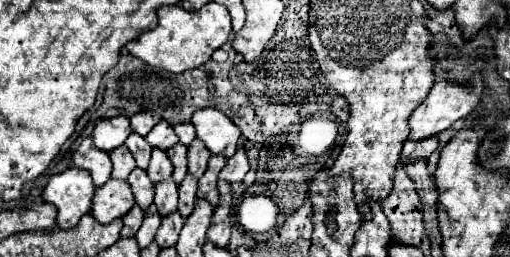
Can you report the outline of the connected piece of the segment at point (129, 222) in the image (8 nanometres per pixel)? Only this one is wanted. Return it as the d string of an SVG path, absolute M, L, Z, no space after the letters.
M135 205L125 217L123 217L123 229L121 229L121 237L135 237L135 233L139 231L139 225L143 223L143 209L139 209L139 205Z

